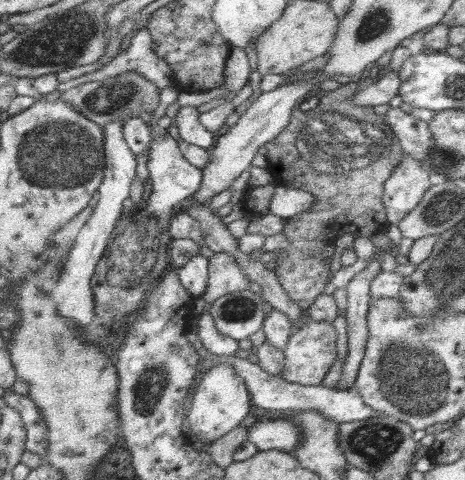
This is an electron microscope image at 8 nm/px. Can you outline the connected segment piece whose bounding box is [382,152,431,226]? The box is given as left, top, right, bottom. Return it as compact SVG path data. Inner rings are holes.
M404 152L402 161L394 167L394 171L386 180L383 188L382 203L385 206L388 225L397 226L397 223L403 220L404 216L422 201L424 193L431 186L428 181L430 180L429 174L428 168L422 167L420 161L414 159L410 153Z

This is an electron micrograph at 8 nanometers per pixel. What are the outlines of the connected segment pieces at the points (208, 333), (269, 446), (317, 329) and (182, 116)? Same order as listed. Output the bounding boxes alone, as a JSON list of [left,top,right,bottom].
[[192,312,240,359],[246,419,300,452],[280,318,339,386],[172,106,214,149]]

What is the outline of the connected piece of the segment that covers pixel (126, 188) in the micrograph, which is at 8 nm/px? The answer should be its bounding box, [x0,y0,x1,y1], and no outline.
[52,110,152,326]

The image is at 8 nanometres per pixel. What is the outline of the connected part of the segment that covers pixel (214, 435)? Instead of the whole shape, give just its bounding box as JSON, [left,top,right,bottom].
[187,361,252,446]

